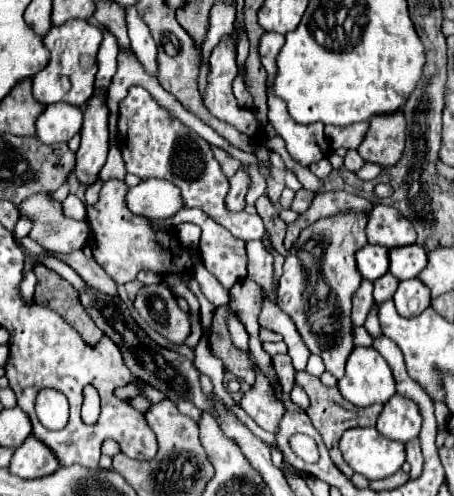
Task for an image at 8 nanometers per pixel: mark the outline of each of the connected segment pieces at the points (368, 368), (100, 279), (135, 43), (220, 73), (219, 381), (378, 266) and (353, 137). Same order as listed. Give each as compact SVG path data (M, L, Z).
M356 346L352 350L352 354L346 362L346 374L344 374L344 378L338 380L338 388L340 388L342 396L356 406L372 406L376 402L386 404L386 400L390 400L390 396L396 394L392 370L386 364L386 360L374 348L362 348L362 346Z
M76 250L72 254L58 254L58 258L72 266L90 288L106 296L118 296L118 286L114 284L114 280L110 280L110 276L106 276L106 272L92 258L86 258L82 250Z
M134 6L126 8L126 22L128 22L128 36L130 36L132 50L136 52L144 70L150 76L156 76L158 74L158 62L156 61L158 48L156 48L156 42L150 36L148 26L140 20Z
M224 36L220 40L218 46L214 46L212 54L210 54L210 74L206 78L206 90L204 90L204 106L220 120L232 124L234 128L238 128L240 132L248 134L250 138L256 136L258 132L258 122L256 122L256 116L254 112L246 110L246 108L240 108L234 94L232 94L232 80L236 78L238 74L238 66L236 66L236 52L234 52L234 44L230 42L228 36Z
M202 338L202 340L198 342L198 346L194 348L194 354L196 354L196 360L194 360L196 368L198 368L202 374L210 376L210 380L212 380L212 384L214 384L214 394L216 394L220 400L224 400L226 408L230 408L230 412L234 412L252 432L258 432L258 436L262 436L262 440L266 440L268 444L276 446L276 444L274 444L274 436L272 436L270 432L262 432L262 430L254 424L254 420L250 420L250 416L248 416L248 414L232 400L232 396L228 394L228 390L226 390L226 386L224 386L224 366L222 366L222 362L220 362L216 356L212 356L206 338Z
M366 244L356 252L356 266L366 280L374 282L388 272L388 248Z
M358 122L358 124L348 124L346 128L334 128L334 126L326 126L326 138L330 140L332 148L358 148L358 144L362 142L364 134L366 134L366 122Z

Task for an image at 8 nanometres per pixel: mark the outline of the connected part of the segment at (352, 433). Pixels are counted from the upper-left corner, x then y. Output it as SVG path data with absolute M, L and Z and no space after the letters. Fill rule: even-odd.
M350 428L340 438L346 464L368 480L388 478L404 464L404 444L388 440L376 428Z

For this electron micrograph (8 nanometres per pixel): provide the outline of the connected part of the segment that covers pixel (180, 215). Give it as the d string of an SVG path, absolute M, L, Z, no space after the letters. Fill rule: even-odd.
M182 208L172 218L168 220L152 220L154 226L158 228L175 228L182 222L192 222L202 228L202 242L200 242L200 252L204 258L204 266L218 278L218 282L230 290L236 282L246 278L246 242L242 238L236 238L232 232L228 232L224 226L214 222L210 216L198 208Z

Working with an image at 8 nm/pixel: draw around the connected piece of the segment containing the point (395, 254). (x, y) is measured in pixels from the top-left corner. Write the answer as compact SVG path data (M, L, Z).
M418 244L410 246L400 246L390 250L390 272L398 280L406 278L416 278L428 264L426 250Z

